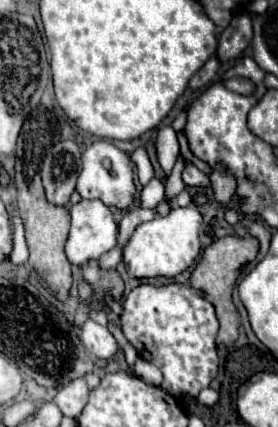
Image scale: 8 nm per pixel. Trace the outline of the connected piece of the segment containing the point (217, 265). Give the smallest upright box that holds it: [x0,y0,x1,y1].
[191,237,259,347]

